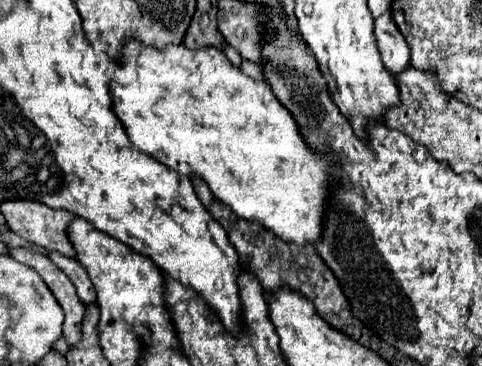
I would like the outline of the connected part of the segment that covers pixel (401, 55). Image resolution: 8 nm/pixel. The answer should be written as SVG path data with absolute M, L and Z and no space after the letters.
M389 12L375 18L373 26L375 26L375 38L377 38L377 48L381 52L381 60L385 68L395 76L405 66L409 66L409 46L405 44L405 38L393 24Z

